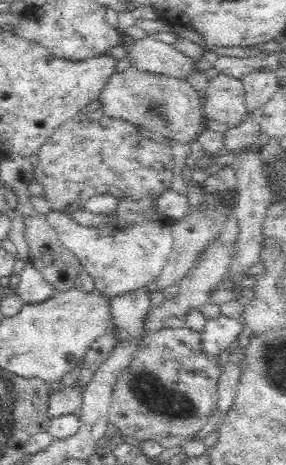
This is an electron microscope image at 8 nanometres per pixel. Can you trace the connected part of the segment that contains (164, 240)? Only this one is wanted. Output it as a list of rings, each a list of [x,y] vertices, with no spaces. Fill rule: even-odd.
[[[120,197],[107,216],[106,223],[93,227],[78,224],[70,213],[51,209],[44,214],[60,242],[94,278],[95,288],[113,298],[144,287],[161,274],[173,250],[174,219],[159,211],[157,197]]]

